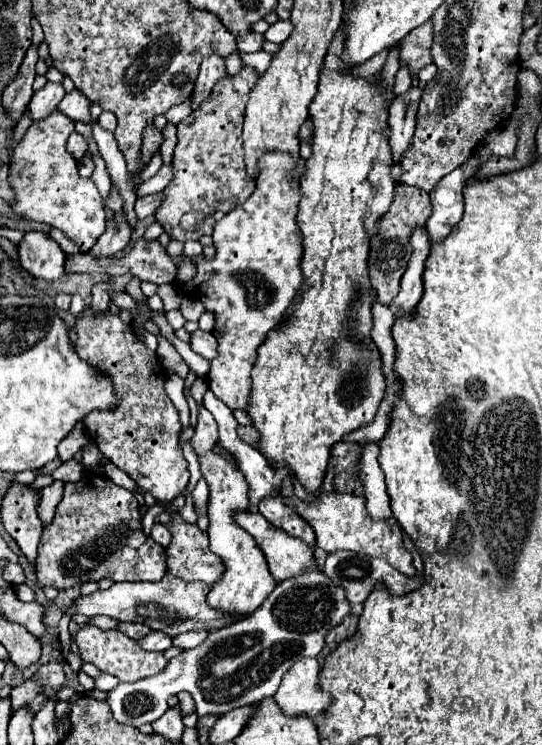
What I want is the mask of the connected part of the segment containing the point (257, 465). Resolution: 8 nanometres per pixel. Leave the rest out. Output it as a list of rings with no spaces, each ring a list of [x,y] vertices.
[[[211,390],[204,393],[203,404],[210,413],[214,413],[214,419],[218,421],[218,429],[220,429],[220,445],[222,445],[224,449],[228,449],[228,451],[238,459],[240,469],[246,473],[246,481],[250,483],[250,507],[256,507],[258,501],[262,501],[262,497],[266,497],[266,495],[274,495],[274,493],[280,489],[280,481],[282,481],[286,475],[290,475],[292,471],[286,469],[286,467],[284,467],[284,469],[278,469],[278,471],[272,471],[270,465],[268,465],[268,461],[264,461],[262,453],[256,451],[256,449],[252,449],[250,445],[246,445],[246,443],[236,435],[236,427],[238,427],[236,419],[232,417],[230,409],[228,409],[228,407],[226,407],[226,405],[224,405]]]

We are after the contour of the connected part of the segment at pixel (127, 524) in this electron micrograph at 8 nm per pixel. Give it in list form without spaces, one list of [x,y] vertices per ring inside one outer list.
[[[84,471],[78,483],[64,483],[62,501],[52,523],[44,527],[38,553],[36,577],[42,589],[70,589],[86,581],[100,581],[102,577],[112,581],[160,581],[168,571],[164,547],[158,545],[152,537],[144,535],[138,499],[130,491],[114,485],[104,473],[94,471]]]

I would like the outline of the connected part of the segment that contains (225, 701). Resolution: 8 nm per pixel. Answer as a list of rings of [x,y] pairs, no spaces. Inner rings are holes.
[[[320,569],[304,573],[302,577],[296,577],[296,581],[278,583],[270,597],[250,617],[244,617],[226,629],[210,631],[198,647],[184,649],[170,659],[166,671],[136,683],[120,683],[108,693],[106,701],[112,707],[114,719],[130,727],[154,723],[164,715],[168,697],[178,695],[180,691],[192,695],[198,717],[206,713],[222,715],[258,703],[278,691],[282,675],[294,661],[316,657],[322,651],[328,629],[338,625],[350,609],[342,589],[332,587]]]

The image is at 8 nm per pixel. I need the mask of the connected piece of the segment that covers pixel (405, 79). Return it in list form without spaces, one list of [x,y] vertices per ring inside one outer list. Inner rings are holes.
[[[406,65],[400,67],[400,71],[396,73],[396,83],[394,83],[394,93],[402,95],[412,87],[412,79],[410,79],[410,71]]]

